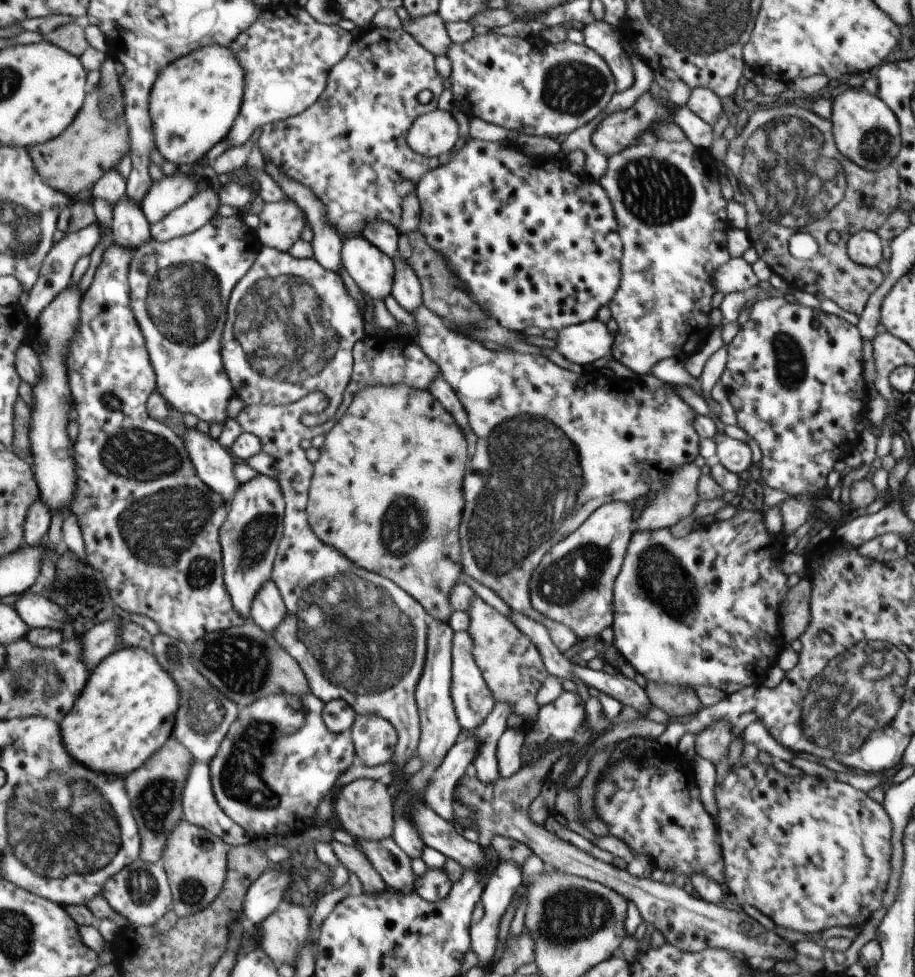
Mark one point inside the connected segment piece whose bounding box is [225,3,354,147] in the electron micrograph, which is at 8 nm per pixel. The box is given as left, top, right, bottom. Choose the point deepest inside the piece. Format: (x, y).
(287, 55)

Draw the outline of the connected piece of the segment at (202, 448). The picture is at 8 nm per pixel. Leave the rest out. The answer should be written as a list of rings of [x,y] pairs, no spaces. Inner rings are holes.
[[[187,428],[183,442],[191,454],[199,478],[213,492],[222,495],[225,502],[230,502],[241,486],[234,475],[237,460],[232,453],[197,428]]]

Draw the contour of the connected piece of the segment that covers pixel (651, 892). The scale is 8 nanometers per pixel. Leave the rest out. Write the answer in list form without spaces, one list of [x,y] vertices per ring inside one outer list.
[[[561,745],[558,748],[550,750],[542,759],[539,759],[534,765],[524,765],[514,775],[510,777],[500,778],[491,784],[483,784],[476,776],[475,772],[468,772],[464,777],[461,777],[459,784],[455,791],[458,791],[461,804],[469,806],[474,815],[470,818],[476,822],[478,828],[479,846],[482,849],[490,852],[492,857],[497,857],[492,850],[492,838],[497,835],[502,837],[509,837],[513,840],[525,843],[532,853],[538,858],[542,859],[546,870],[558,870],[562,873],[570,875],[577,875],[578,877],[586,878],[590,881],[595,881],[604,886],[614,890],[620,894],[628,903],[632,902],[637,907],[638,913],[642,921],[647,926],[652,926],[653,930],[658,930],[666,939],[666,943],[677,947],[678,950],[683,952],[698,953],[706,950],[709,947],[717,947],[720,949],[728,950],[736,956],[736,959],[748,960],[753,956],[760,956],[760,958],[774,958],[778,961],[791,961],[795,958],[796,951],[794,946],[780,938],[774,931],[767,930],[762,924],[759,924],[754,918],[745,914],[742,910],[735,912],[728,910],[723,904],[708,903],[701,897],[694,898],[690,896],[684,888],[678,888],[676,884],[664,884],[664,882],[654,882],[650,877],[639,878],[629,874],[626,869],[620,869],[612,863],[604,863],[589,853],[583,852],[581,849],[575,848],[567,841],[561,840],[555,833],[549,832],[544,826],[537,826],[530,821],[528,817],[528,808],[530,804],[537,798],[541,792],[543,782],[548,778],[549,771],[552,765],[559,760],[562,756],[570,752],[570,747],[573,745]]]

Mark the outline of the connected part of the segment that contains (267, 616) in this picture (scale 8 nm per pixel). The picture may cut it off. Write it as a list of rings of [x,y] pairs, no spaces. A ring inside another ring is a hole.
[[[270,580],[256,594],[250,619],[268,635],[274,634],[287,616],[287,609],[274,582]]]

